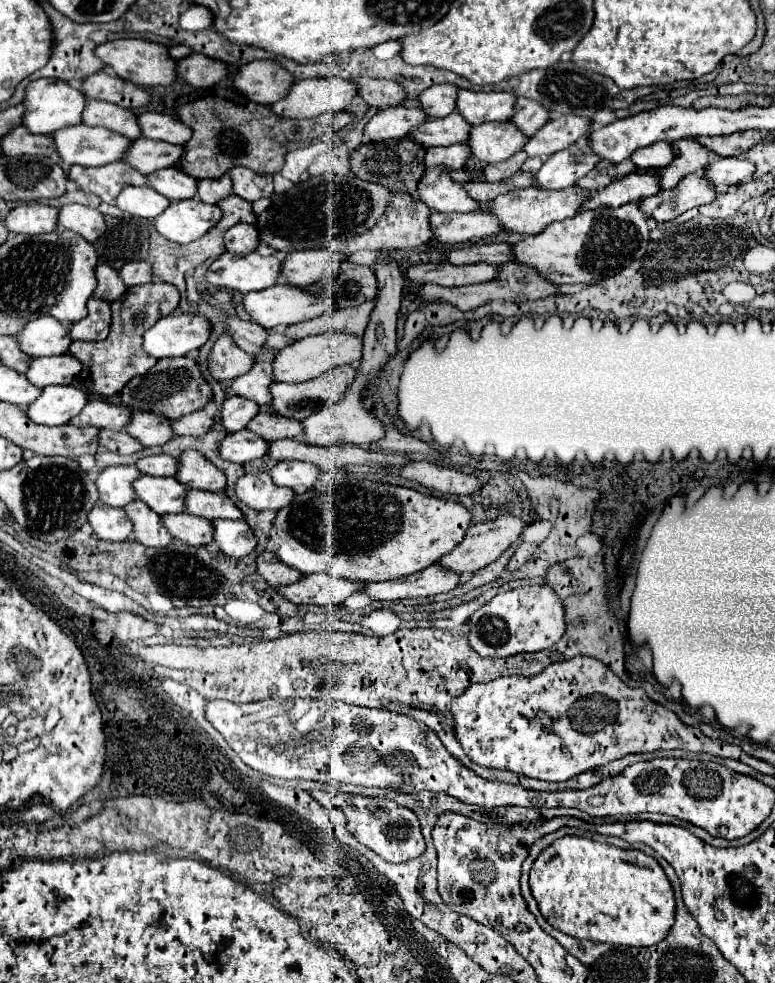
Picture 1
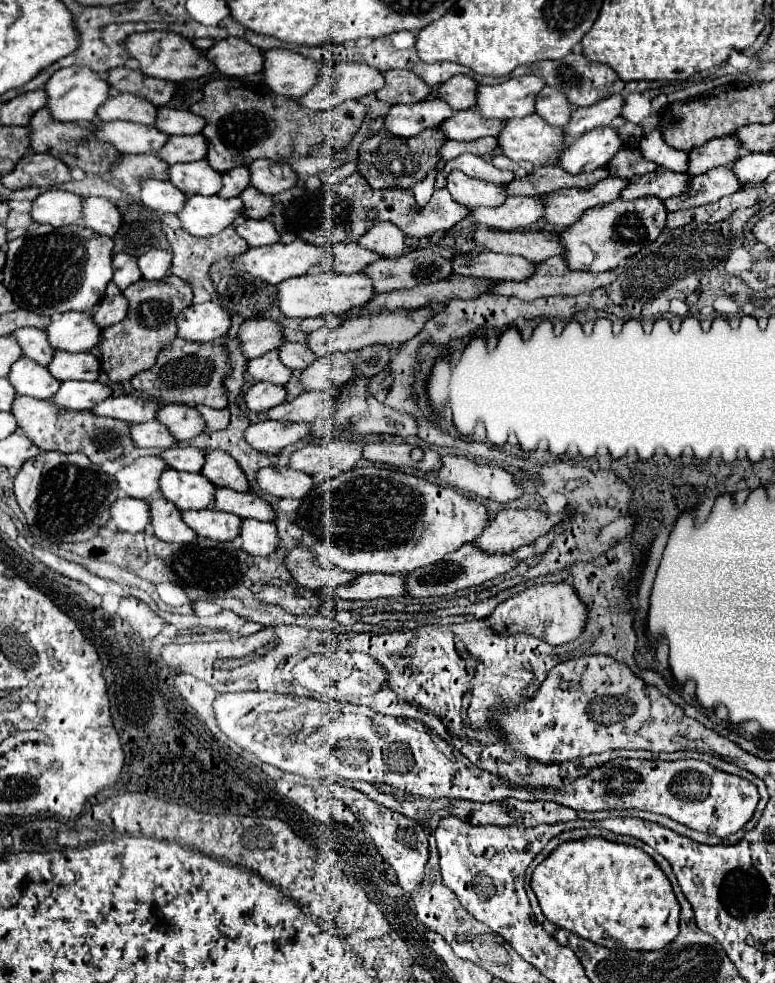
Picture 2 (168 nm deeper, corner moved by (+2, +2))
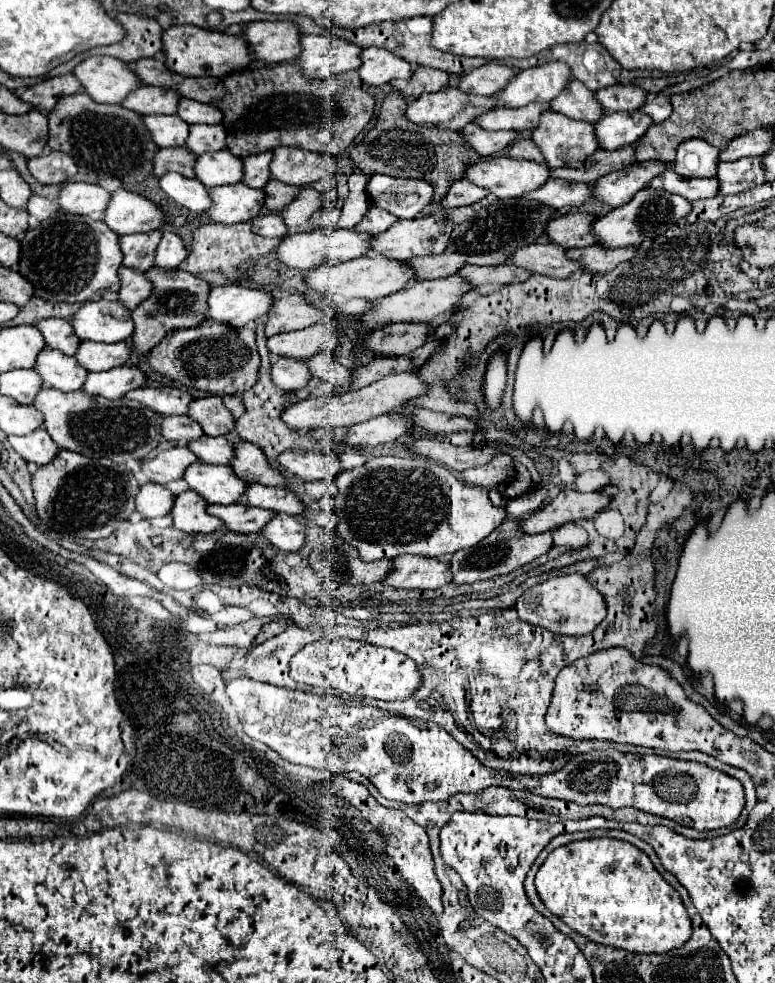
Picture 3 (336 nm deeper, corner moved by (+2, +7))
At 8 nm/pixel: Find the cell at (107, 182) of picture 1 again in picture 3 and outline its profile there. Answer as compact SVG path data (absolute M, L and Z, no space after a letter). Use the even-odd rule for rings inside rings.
M184 146L162 148L162 150L158 150L158 154L154 154L152 176L160 178L166 172L178 172L186 178L194 178L194 160L196 160L196 156L190 150L186 150Z

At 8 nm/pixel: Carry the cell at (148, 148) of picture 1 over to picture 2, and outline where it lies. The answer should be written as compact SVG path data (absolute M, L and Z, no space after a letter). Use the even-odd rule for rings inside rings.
M202 133L174 135L168 139L168 143L156 155L160 159L164 159L168 165L204 159L206 157L206 137Z

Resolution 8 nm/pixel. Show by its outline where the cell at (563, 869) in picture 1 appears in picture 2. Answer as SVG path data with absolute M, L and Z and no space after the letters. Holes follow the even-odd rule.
M600 837L562 843L534 869L532 891L538 897L542 913L554 925L608 949L624 947L636 951L660 951L678 935L680 905L676 903L672 885L654 859L638 847L612 843Z

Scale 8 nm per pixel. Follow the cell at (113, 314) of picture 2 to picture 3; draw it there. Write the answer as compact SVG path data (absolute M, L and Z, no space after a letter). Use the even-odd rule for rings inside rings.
M120 268L118 270L120 276L120 290L118 290L118 302L122 302L128 310L134 310L142 300L146 300L150 296L150 282L144 278L142 272L130 270L130 268Z

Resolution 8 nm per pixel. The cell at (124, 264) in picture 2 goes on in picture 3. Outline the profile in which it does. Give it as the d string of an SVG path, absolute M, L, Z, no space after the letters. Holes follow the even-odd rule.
M158 230L144 232L144 234L130 234L130 236L120 236L120 248L124 254L124 266L146 272L152 262L154 262L154 252L160 242L162 234Z

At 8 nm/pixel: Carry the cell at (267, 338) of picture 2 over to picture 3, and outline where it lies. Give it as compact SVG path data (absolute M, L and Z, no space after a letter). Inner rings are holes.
M294 294L288 298L274 298L268 314L266 314L266 326L264 334L266 338L274 334L294 332L308 328L324 318L324 310L318 310L316 306L308 304L302 296Z

